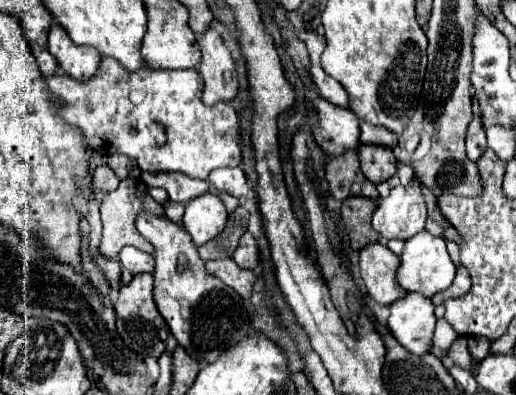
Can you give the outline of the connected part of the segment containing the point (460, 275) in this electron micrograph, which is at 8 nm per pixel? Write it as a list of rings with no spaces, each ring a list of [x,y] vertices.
[[[459,264],[459,266],[457,266],[457,278],[453,280],[453,284],[451,284],[447,290],[435,294],[433,296],[433,302],[435,302],[435,304],[443,304],[443,302],[449,300],[449,298],[459,298],[459,296],[467,294],[469,288],[471,288],[469,272],[467,272],[467,268],[463,268],[463,264]]]

